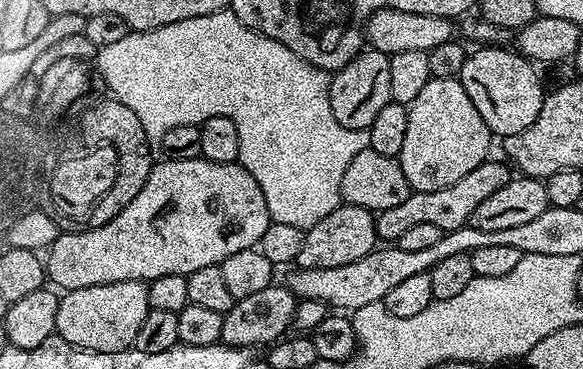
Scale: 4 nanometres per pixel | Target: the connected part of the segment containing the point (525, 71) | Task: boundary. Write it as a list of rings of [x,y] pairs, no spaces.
[[[485,46],[469,53],[466,64],[462,64],[459,80],[462,88],[466,88],[466,96],[474,100],[474,108],[478,108],[493,135],[517,134],[538,120],[546,87],[540,83],[540,74],[536,70],[539,69],[512,48]]]

